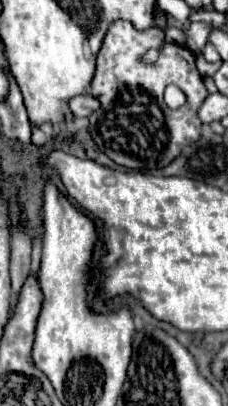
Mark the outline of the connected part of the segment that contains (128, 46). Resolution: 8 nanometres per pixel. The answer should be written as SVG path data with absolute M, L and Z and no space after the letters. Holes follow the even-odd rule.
M115 20L103 38L101 50L97 54L95 76L89 84L87 94L97 98L101 104L101 108L89 116L89 134L91 134L93 142L97 144L97 148L101 152L105 152L115 164L121 164L121 166L133 168L133 170L157 170L157 168L167 166L173 158L177 158L183 146L189 146L191 142L199 140L201 122L197 118L197 110L203 104L203 100L207 98L207 90L205 90L203 78L195 66L195 54L185 46L165 42L165 32L157 26L151 26L147 30L137 30L127 20ZM149 48L159 50L159 60L157 60L157 64L145 66L145 64L141 64L139 58ZM167 84L177 84L187 96L187 102L177 110L167 108L167 104L163 102L163 90Z

